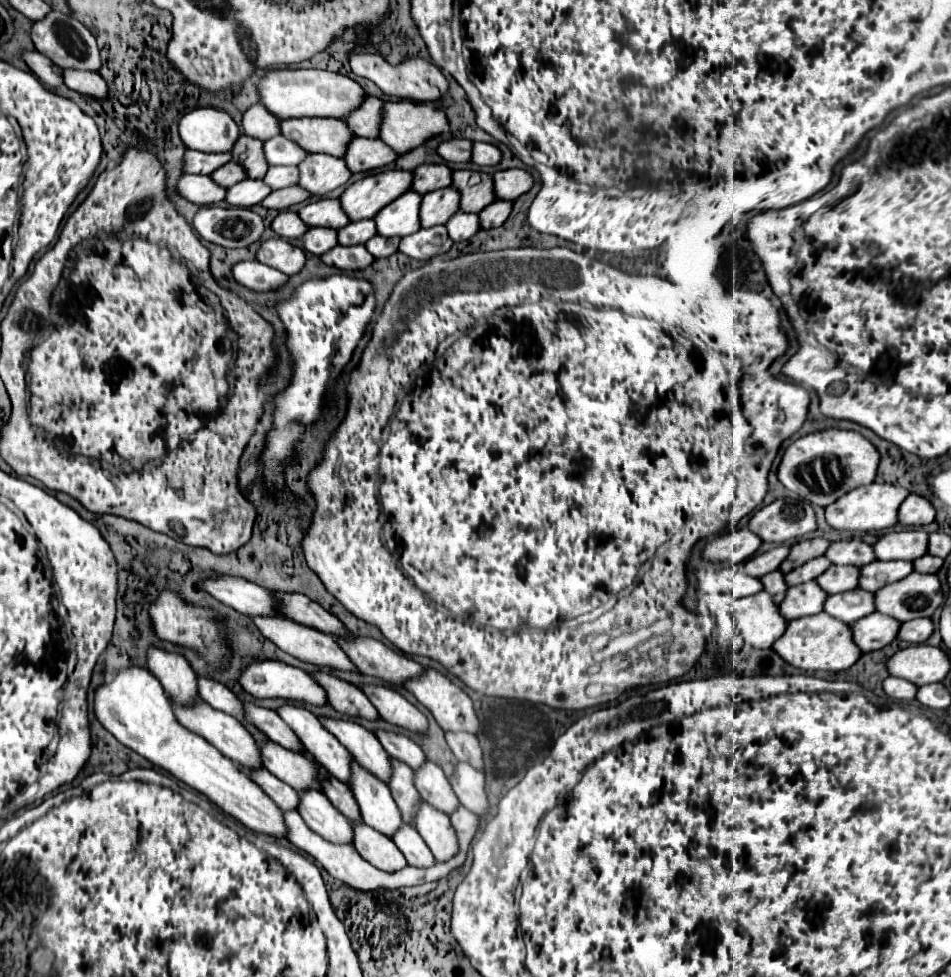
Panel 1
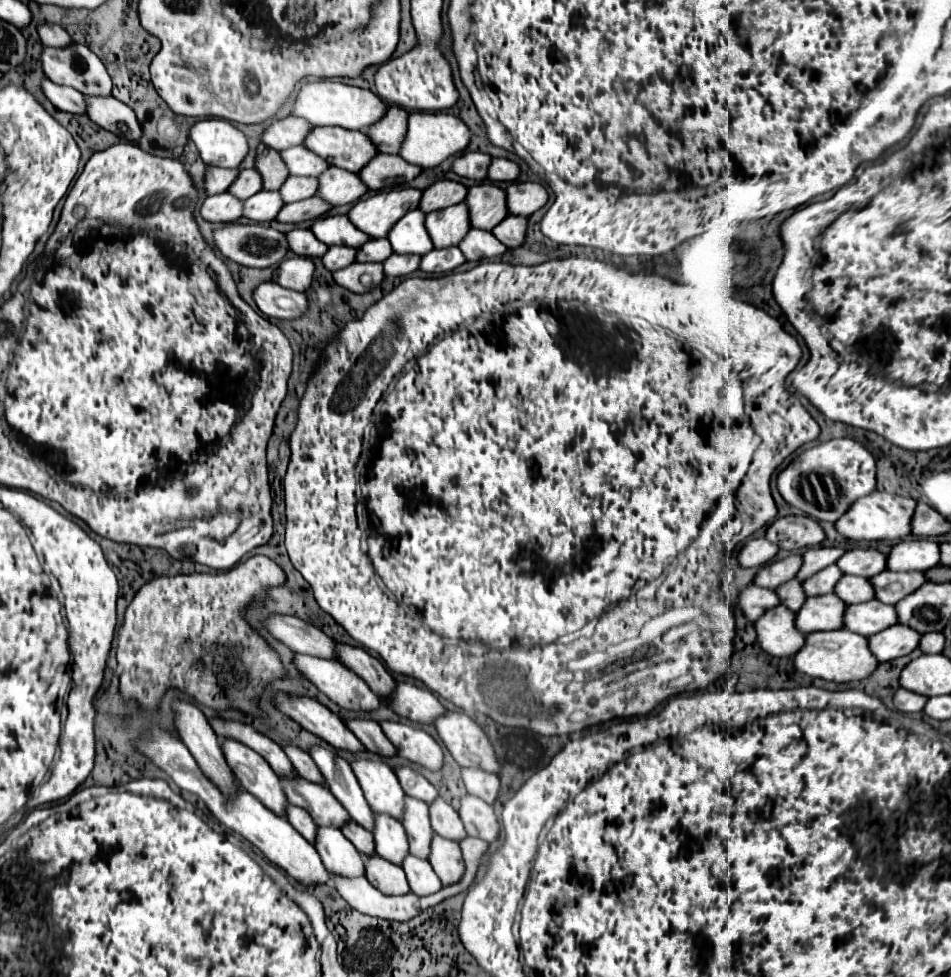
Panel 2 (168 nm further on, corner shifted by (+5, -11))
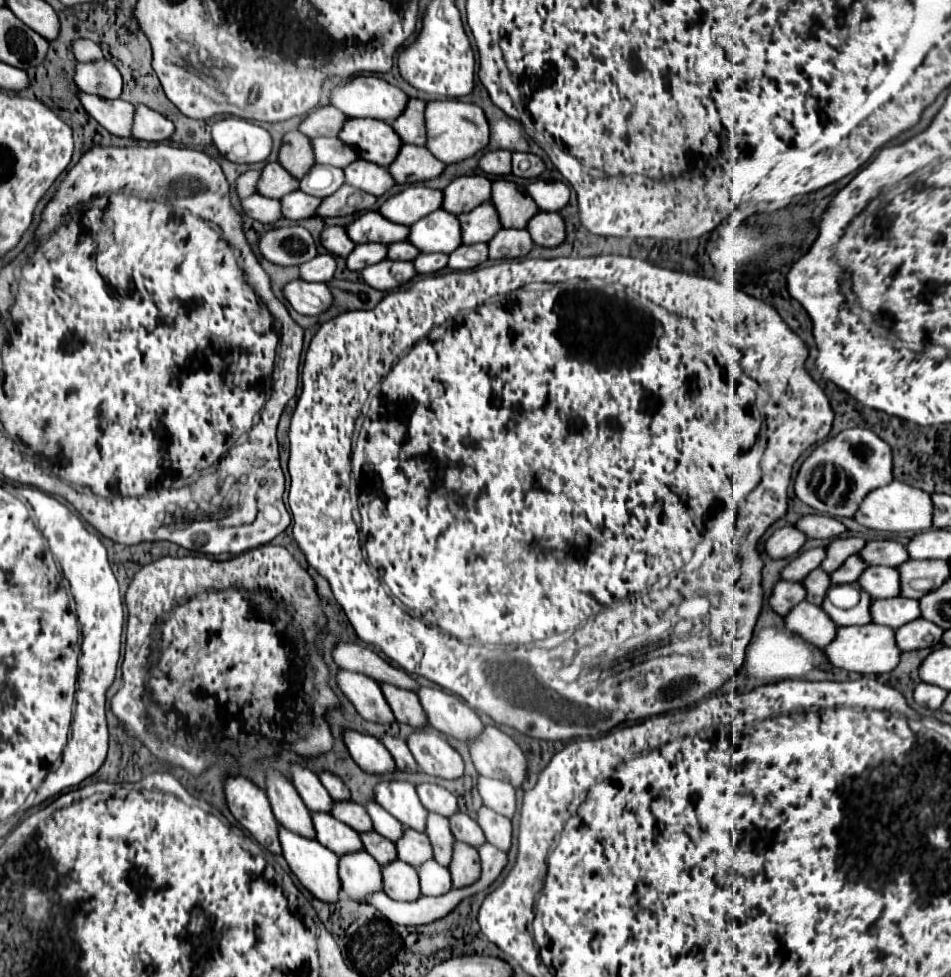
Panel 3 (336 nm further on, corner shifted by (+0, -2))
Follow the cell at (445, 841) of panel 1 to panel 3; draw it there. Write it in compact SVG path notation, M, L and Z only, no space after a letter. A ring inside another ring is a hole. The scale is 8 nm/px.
M455 842L449 872L453 878L453 888L471 886L471 882L475 882L475 878L479 876L479 854L477 854L477 850L473 846L463 844L463 842Z

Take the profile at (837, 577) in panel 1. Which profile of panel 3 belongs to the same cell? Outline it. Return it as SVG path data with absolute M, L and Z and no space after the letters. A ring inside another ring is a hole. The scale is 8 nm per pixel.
M869 566L859 578L859 586L877 598L895 598L899 596L899 570L887 566Z

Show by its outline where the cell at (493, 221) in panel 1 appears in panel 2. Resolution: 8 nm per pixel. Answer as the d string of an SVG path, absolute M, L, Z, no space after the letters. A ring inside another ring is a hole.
M508 215L502 223L498 223L492 229L492 235L504 243L506 247L518 247L524 241L526 235L526 217L518 217L518 215Z

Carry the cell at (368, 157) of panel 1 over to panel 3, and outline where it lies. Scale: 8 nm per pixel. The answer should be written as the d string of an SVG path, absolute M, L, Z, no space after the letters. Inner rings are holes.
M403 144L399 156L389 166L391 176L397 184L417 184L437 178L445 170L445 162L439 162L427 148Z

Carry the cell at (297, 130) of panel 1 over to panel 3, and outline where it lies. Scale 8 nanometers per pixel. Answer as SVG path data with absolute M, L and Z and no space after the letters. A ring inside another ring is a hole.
M351 118L345 122L339 138L359 150L363 160L375 162L379 166L389 166L403 142L395 134L393 126L383 120L373 120L373 118Z

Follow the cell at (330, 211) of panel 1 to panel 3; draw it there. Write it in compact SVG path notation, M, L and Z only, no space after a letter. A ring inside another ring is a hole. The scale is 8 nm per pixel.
M363 212L355 218L355 222L347 224L347 232L351 234L351 240L355 244L365 242L379 242L379 244L391 244L391 242L405 242L407 240L407 226L399 226L395 222L387 222L379 212Z

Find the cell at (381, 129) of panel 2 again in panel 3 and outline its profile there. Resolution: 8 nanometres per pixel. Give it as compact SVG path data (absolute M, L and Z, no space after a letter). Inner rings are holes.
M409 100L405 112L393 122L395 132L401 136L401 140L405 144L425 146L425 142L427 142L425 118L423 118L425 106L427 106L427 102L423 102L423 100Z

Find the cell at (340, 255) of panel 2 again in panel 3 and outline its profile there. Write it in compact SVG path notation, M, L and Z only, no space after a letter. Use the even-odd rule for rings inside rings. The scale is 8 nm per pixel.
M359 244L347 256L347 266L349 266L349 270L359 272L365 266L381 262L385 258L387 258L387 246L383 246L383 244Z

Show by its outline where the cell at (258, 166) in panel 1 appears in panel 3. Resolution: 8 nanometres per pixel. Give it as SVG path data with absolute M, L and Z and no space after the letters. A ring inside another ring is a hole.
M297 130L287 132L279 152L279 164L295 178L303 178L303 174L307 174L307 170L315 164L311 154L311 138Z

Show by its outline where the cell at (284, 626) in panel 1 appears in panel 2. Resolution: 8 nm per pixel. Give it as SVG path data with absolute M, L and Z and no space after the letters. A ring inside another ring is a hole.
M294 653L292 661L308 681L312 681L340 707L350 711L370 711L380 707L378 695L370 691L366 681L362 681L354 671L344 667L340 661L302 653Z

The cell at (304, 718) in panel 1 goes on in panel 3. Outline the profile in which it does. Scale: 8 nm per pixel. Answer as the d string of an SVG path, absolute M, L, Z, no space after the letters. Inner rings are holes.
M367 802L365 810L369 812L369 816L373 820L375 832L379 832L381 836L389 838L391 842L399 840L399 834L403 834L405 826L397 818L393 818L389 812L385 812L377 802Z

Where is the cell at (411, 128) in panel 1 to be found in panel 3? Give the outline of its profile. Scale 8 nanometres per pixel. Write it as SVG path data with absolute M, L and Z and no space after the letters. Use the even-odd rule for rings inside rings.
M435 100L427 104L427 148L445 164L467 160L489 144L489 122L477 104L461 100Z

